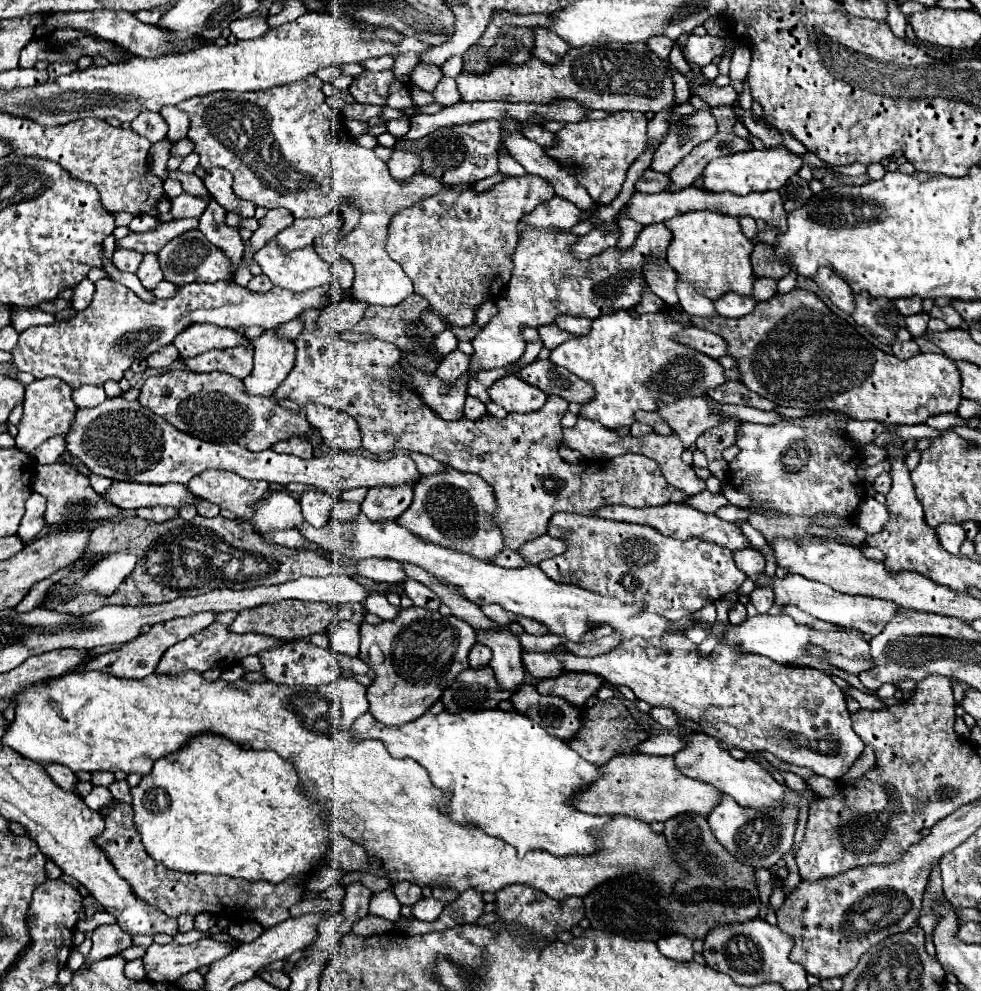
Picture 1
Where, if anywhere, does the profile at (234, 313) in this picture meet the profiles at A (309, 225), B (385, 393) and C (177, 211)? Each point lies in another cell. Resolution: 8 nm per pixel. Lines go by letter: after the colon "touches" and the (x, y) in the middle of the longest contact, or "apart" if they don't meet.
A: apart
B: touches (335, 302)
C: apart

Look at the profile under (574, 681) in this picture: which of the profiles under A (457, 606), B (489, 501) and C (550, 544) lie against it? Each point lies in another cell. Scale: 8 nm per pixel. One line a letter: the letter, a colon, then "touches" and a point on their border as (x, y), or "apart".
A: apart
B: apart
C: apart

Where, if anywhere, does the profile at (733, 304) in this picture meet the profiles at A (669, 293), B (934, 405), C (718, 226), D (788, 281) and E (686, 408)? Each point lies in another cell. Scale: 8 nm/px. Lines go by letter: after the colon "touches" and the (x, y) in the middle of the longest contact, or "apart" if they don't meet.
A: apart
B: touches (737, 317)
C: touches (733, 292)
D: apart
E: apart

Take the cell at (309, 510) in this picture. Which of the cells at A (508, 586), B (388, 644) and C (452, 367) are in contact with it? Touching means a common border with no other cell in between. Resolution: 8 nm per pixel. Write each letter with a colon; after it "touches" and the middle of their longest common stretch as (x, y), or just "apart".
A: touches (305, 518)
B: apart
C: apart

